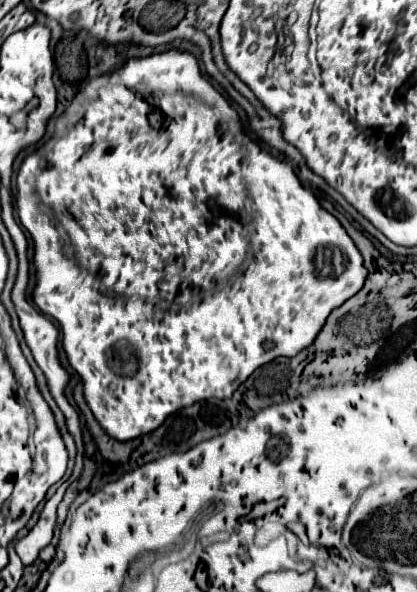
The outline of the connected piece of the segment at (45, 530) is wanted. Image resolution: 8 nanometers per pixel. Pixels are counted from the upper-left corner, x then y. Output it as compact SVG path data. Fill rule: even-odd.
M56 492L44 506L42 514L40 514L40 520L36 522L36 526L24 536L18 540L16 544L16 554L20 556L22 564L24 566L30 566L42 548L46 548L52 540L52 530L54 530L54 524L56 524L56 506L60 504L64 492Z

